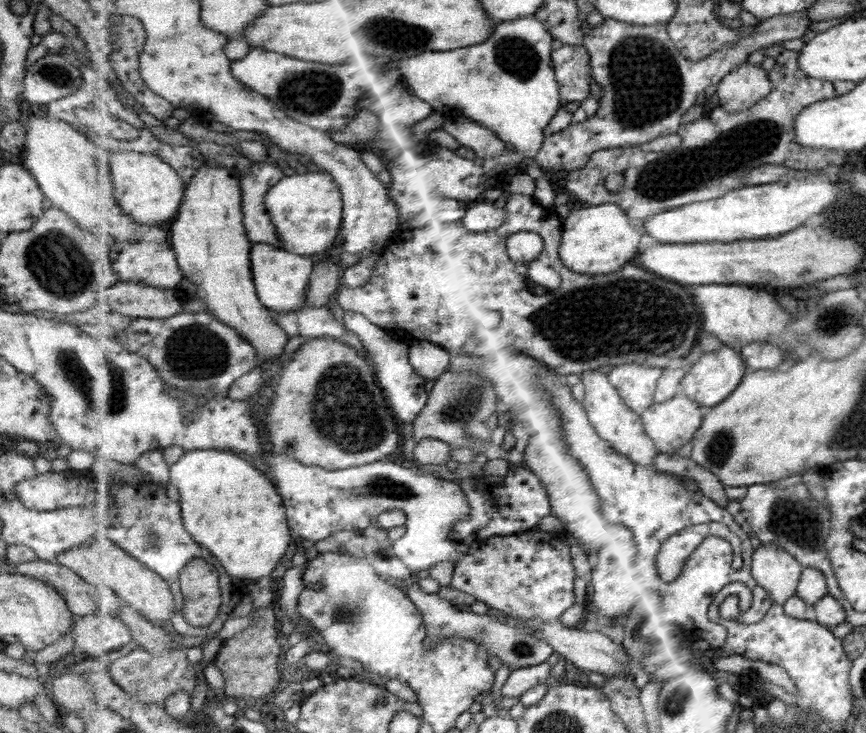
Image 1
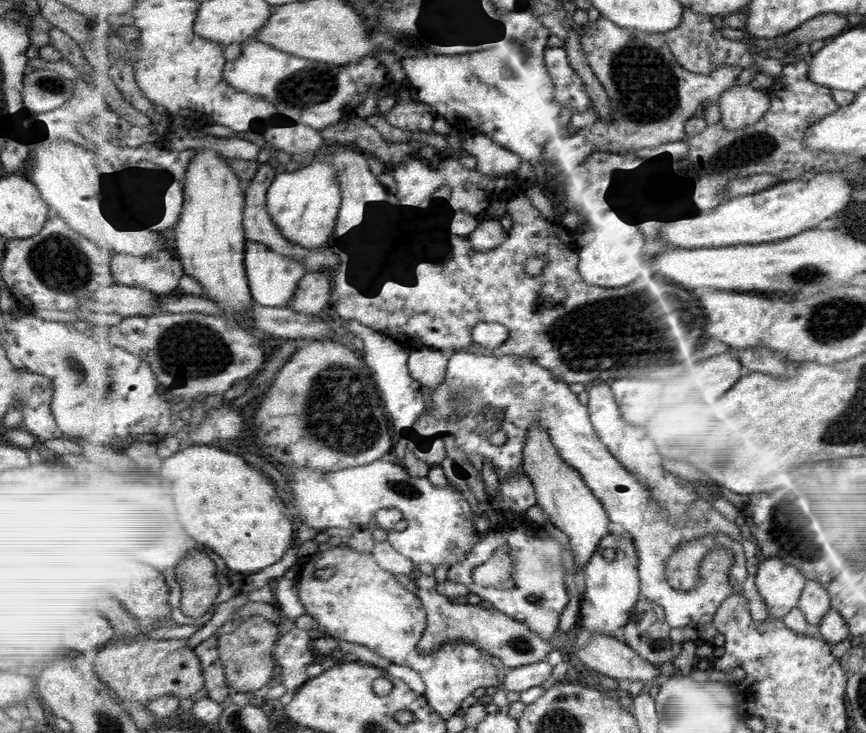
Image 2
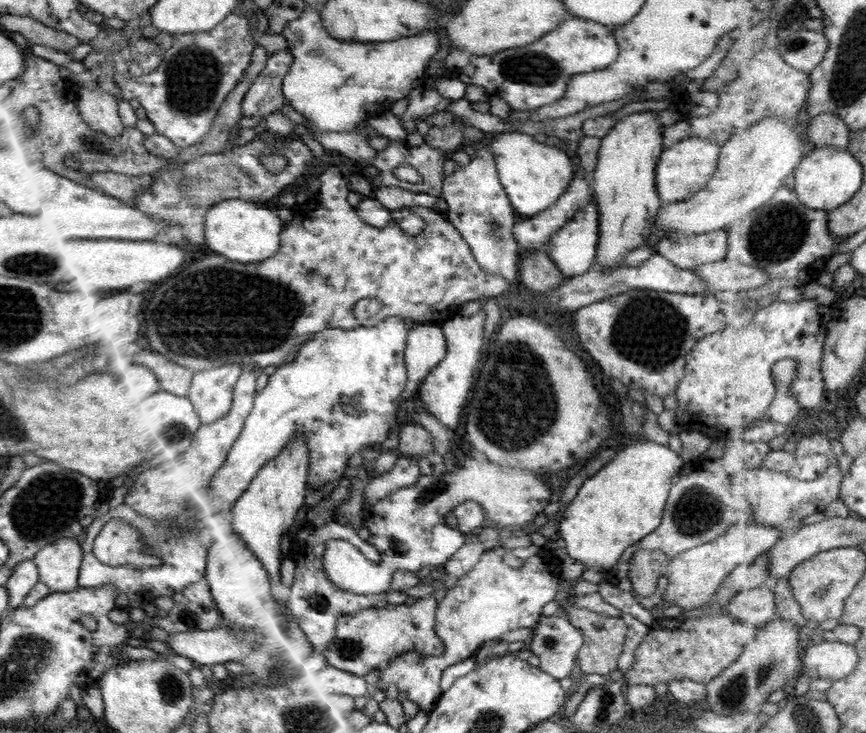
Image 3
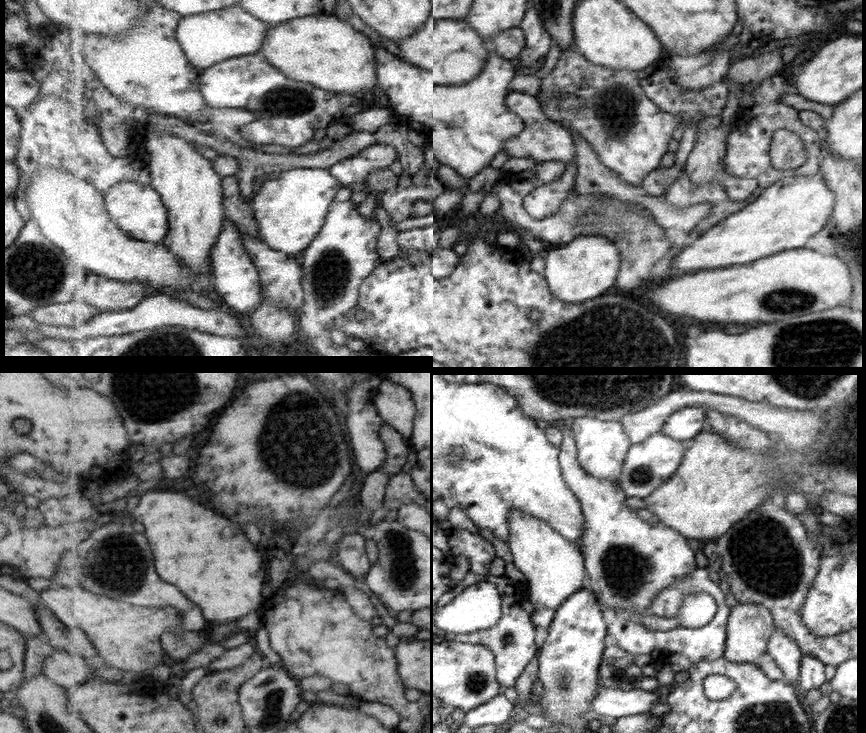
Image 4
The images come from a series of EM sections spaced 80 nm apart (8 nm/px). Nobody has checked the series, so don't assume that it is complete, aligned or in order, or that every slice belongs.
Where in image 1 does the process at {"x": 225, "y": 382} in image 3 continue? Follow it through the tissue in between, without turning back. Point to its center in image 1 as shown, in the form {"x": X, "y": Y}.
{"x": 638, "y": 384}

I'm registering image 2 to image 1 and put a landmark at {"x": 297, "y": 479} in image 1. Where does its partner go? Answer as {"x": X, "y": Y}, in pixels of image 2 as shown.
{"x": 300, "y": 477}

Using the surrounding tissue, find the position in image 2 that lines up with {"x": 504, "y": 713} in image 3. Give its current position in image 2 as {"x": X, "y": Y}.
{"x": 352, "y": 719}

